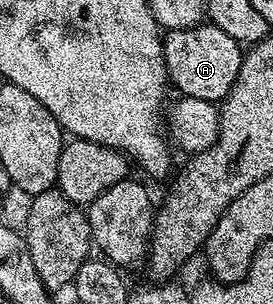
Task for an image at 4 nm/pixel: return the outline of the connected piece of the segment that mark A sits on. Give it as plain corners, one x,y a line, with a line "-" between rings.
209,24
172,30
163,37
162,47
170,86
178,89
179,95
218,104
228,96
232,84
236,84
244,50
228,32
220,32
220,28

